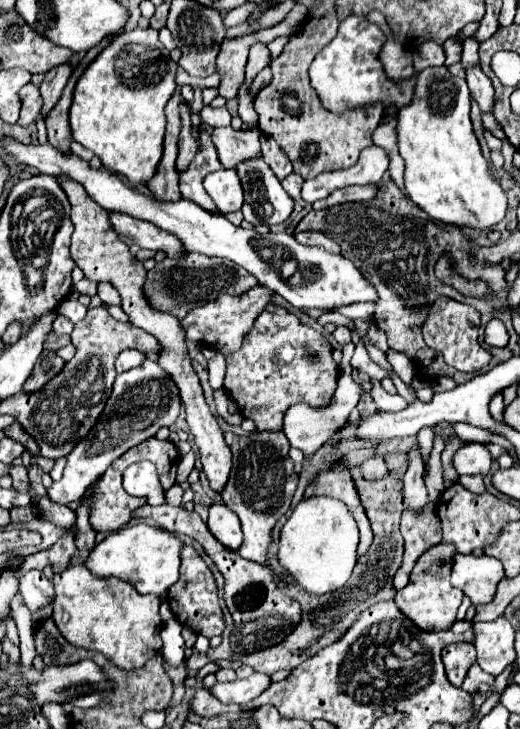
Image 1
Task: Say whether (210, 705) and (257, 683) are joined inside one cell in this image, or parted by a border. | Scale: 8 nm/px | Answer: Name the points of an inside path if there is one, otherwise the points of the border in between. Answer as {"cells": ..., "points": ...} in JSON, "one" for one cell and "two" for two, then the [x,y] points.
{"cells":"two","points":[[210,691],[214,696],[216,696],[218,700],[220,700],[220,702],[223,702],[224,704],[241,705]]}

